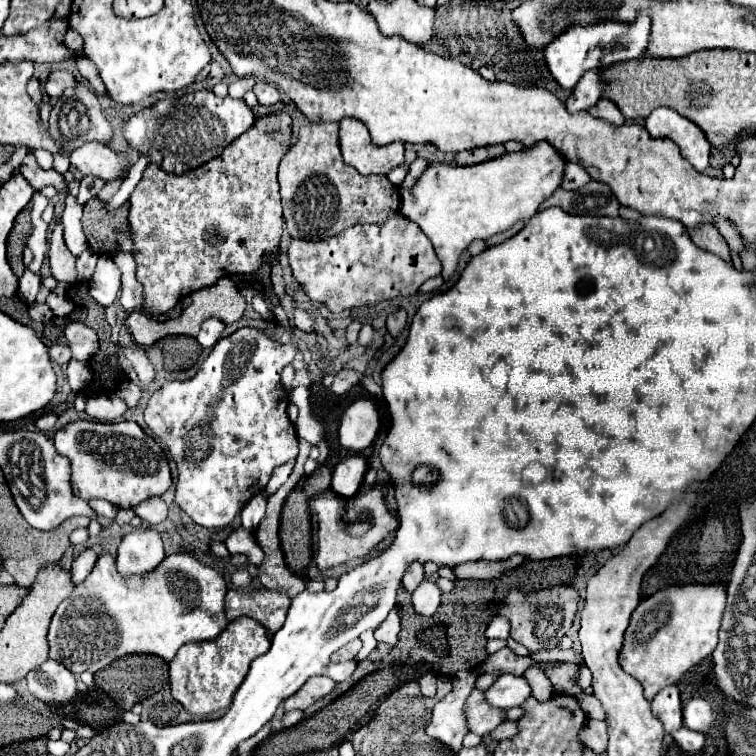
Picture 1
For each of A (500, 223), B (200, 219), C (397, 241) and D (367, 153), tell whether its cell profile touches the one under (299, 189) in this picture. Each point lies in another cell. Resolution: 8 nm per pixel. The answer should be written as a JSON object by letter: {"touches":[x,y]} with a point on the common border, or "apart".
{"A":{"touches":[399,199]},"B":{"touches":[278,185]},"C":{"touches":[344,229]},"D":{"touches":[349,164]}}

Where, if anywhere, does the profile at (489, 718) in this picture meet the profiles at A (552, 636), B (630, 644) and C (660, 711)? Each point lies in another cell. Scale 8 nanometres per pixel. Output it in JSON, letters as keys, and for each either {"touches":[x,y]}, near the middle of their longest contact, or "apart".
{"A":"apart","B":"apart","C":"apart"}

